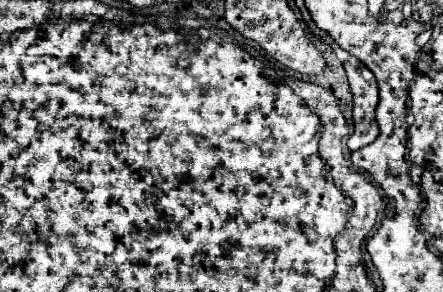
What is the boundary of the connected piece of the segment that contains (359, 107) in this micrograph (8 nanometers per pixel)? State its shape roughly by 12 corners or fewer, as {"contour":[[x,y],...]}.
{"contour":[[332,49],[354,97],[354,151],[378,137],[378,83],[356,57]]}

